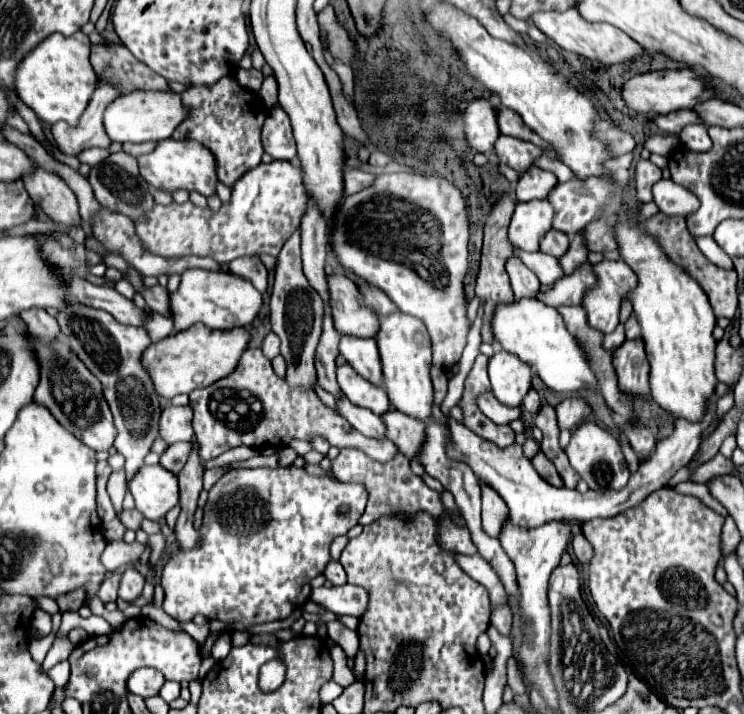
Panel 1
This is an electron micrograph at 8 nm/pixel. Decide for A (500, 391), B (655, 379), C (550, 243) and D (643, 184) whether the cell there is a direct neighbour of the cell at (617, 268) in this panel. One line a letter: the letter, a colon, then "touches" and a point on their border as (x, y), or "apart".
A: apart
B: touches (634, 272)
C: apart
D: apart

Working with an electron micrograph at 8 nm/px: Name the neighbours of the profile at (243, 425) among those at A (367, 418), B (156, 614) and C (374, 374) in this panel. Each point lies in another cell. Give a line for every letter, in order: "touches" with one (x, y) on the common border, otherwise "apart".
A: touches (358, 430)
B: apart
C: apart

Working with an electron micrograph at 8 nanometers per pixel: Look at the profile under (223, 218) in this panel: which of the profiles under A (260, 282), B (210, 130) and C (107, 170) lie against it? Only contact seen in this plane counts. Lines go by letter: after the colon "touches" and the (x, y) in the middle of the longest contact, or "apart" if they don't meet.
A: touches (241, 256)
B: touches (244, 173)
C: touches (146, 213)

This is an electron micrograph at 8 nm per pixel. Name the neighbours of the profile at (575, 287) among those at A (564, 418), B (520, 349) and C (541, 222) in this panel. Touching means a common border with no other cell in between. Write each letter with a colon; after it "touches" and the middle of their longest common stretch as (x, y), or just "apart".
A: apart
B: touches (544, 302)
C: apart

